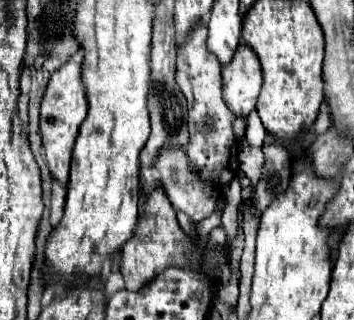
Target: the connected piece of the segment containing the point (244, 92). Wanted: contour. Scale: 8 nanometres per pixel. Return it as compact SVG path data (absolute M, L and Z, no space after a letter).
M240 46L234 60L222 68L224 100L236 118L244 118L256 108L256 100L262 88L262 70L258 56L248 48Z

